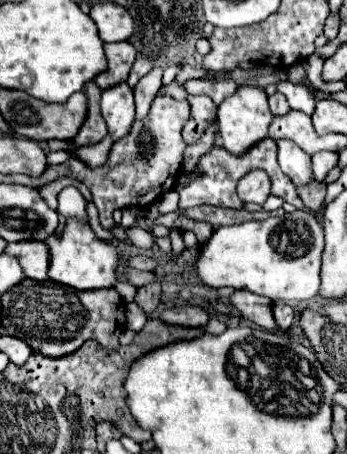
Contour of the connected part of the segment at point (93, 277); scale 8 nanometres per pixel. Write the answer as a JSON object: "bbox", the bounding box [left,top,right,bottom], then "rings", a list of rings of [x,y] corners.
{"bbox":[46,219,118,291],"rings":[[[68,219],[62,237],[50,235],[46,239],[50,249],[50,279],[68,287],[76,287],[76,291],[94,291],[94,289],[114,289],[118,275],[118,253],[106,241],[100,241],[90,225]]]}

